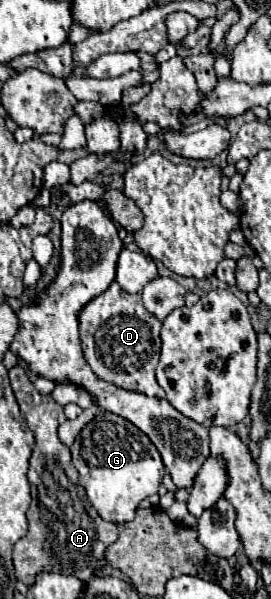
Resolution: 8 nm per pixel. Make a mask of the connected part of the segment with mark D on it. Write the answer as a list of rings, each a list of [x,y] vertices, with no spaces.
[[[111,284],[103,294],[83,306],[79,314],[79,332],[87,364],[93,372],[119,388],[135,390],[147,396],[165,398],[163,388],[155,380],[155,366],[159,362],[161,322],[149,314],[141,302],[141,294],[127,294],[119,284]]]

